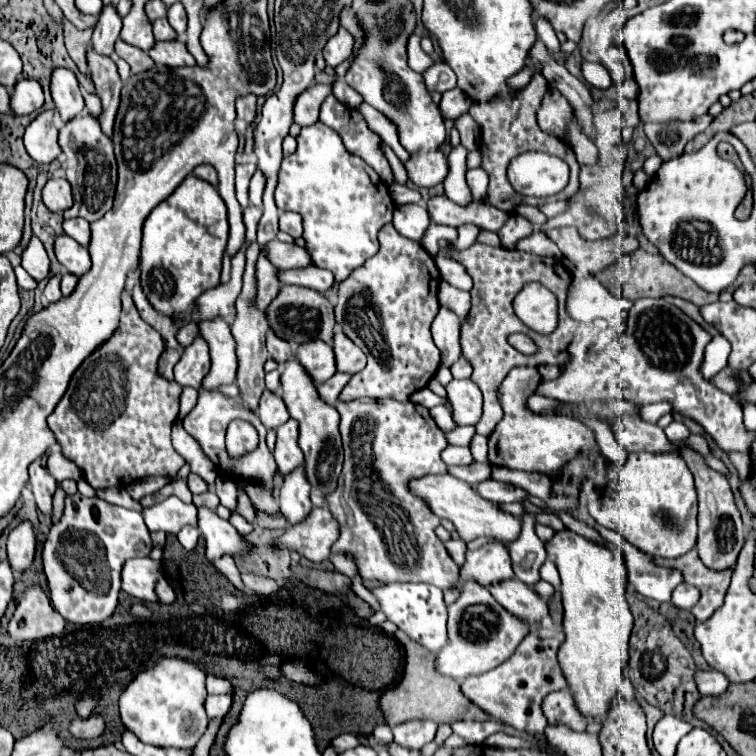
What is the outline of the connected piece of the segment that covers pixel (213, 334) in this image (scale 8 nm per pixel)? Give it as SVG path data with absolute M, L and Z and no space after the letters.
M210 318L198 322L200 336L210 346L210 358L212 368L206 374L202 382L202 390L218 390L222 384L234 384L236 382L236 342L230 334L230 324L226 320Z

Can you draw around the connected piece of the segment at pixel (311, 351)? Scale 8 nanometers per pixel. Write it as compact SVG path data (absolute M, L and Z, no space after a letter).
M312 340L308 344L298 346L296 360L304 366L308 376L314 380L314 384L324 384L336 374L334 364L334 352L330 344L324 344L322 340Z

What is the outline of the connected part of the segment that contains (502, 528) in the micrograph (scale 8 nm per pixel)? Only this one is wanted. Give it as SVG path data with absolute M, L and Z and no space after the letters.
M428 474L422 478L414 478L408 482L408 490L418 496L420 500L426 502L426 506L440 518L440 520L450 520L460 538L464 542L470 542L480 536L492 536L498 540L516 540L520 534L520 520L516 516L504 514L494 502L488 502L474 492L470 484L464 484L462 480L450 476L450 474Z

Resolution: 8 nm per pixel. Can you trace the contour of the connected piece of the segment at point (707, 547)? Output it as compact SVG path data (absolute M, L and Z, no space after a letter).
M680 442L678 446L682 450L684 462L688 464L690 472L694 474L694 482L696 482L696 490L698 490L698 526L700 526L698 546L696 546L698 556L704 562L704 566L708 566L716 572L728 570L736 564L738 552L744 546L744 528L742 528L740 512L734 504L734 494L728 486L726 476L722 476L720 472L714 472L712 468L708 468L704 458L698 452L686 448L684 442Z

